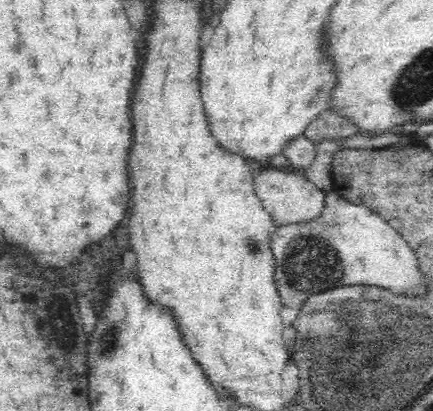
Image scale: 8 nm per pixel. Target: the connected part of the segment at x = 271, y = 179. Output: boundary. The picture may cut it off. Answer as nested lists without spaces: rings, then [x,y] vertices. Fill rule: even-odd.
[[[263,169],[258,171],[253,179],[255,186],[255,193],[257,198],[262,202],[262,208],[270,214],[272,222],[276,227],[304,224],[319,219],[323,215],[326,208],[326,193],[318,190],[318,187],[314,186],[302,172],[295,170],[285,169]]]

